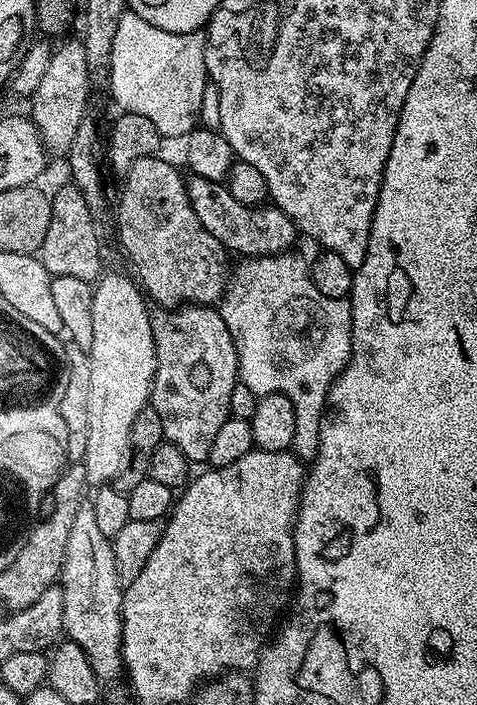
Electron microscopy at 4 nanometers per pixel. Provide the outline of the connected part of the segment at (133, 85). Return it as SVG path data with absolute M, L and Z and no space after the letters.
M126 10L122 18L118 18L118 30L114 33L112 61L108 71L107 85L112 88L112 100L120 112L142 114L158 130L162 138L168 136L187 137L197 127L202 110L202 94L210 83L206 70L206 50L203 31L174 34L170 30L158 30L158 26L150 26L146 18L138 18L131 10Z

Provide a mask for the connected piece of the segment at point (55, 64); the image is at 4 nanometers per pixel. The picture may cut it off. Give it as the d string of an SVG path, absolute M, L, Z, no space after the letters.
M83 39L67 40L60 42L65 42L65 44L55 45L50 58L50 66L46 66L46 74L42 74L42 82L38 82L38 90L34 90L30 97L30 103L32 103L30 118L35 122L37 130L40 131L44 151L51 155L53 152L60 158L67 157L70 146L74 142L74 134L78 131L78 125L86 119L87 112L84 111L88 108L88 88L90 89L88 67L86 66L86 46Z

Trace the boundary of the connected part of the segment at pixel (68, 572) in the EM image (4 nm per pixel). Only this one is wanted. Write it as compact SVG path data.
M91 503L81 504L74 514L58 585L62 592L63 635L86 654L97 680L121 679L126 672L122 654L125 585L120 583L112 540L99 529Z

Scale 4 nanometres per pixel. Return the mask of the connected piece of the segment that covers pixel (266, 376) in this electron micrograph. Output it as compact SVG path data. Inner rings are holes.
M289 250L279 252L273 256L257 256L255 258L244 258L239 261L240 265L231 269L228 286L224 289L222 299L218 304L218 311L222 322L226 322L226 330L230 330L230 338L234 338L234 346L238 354L238 377L239 383L250 386L250 390L254 390L254 394L259 398L266 394L286 394L286 398L290 398L290 402L294 402L294 442L290 451L298 457L301 462L311 462L315 460L318 454L318 442L320 441L320 427L322 426L322 418L324 417L324 407L328 404L328 395L330 394L330 386L348 364L348 357L352 352L352 305L347 299L332 300L323 295L321 291L314 286L311 281L309 272L309 261L303 260L300 256L295 256L295 251Z

